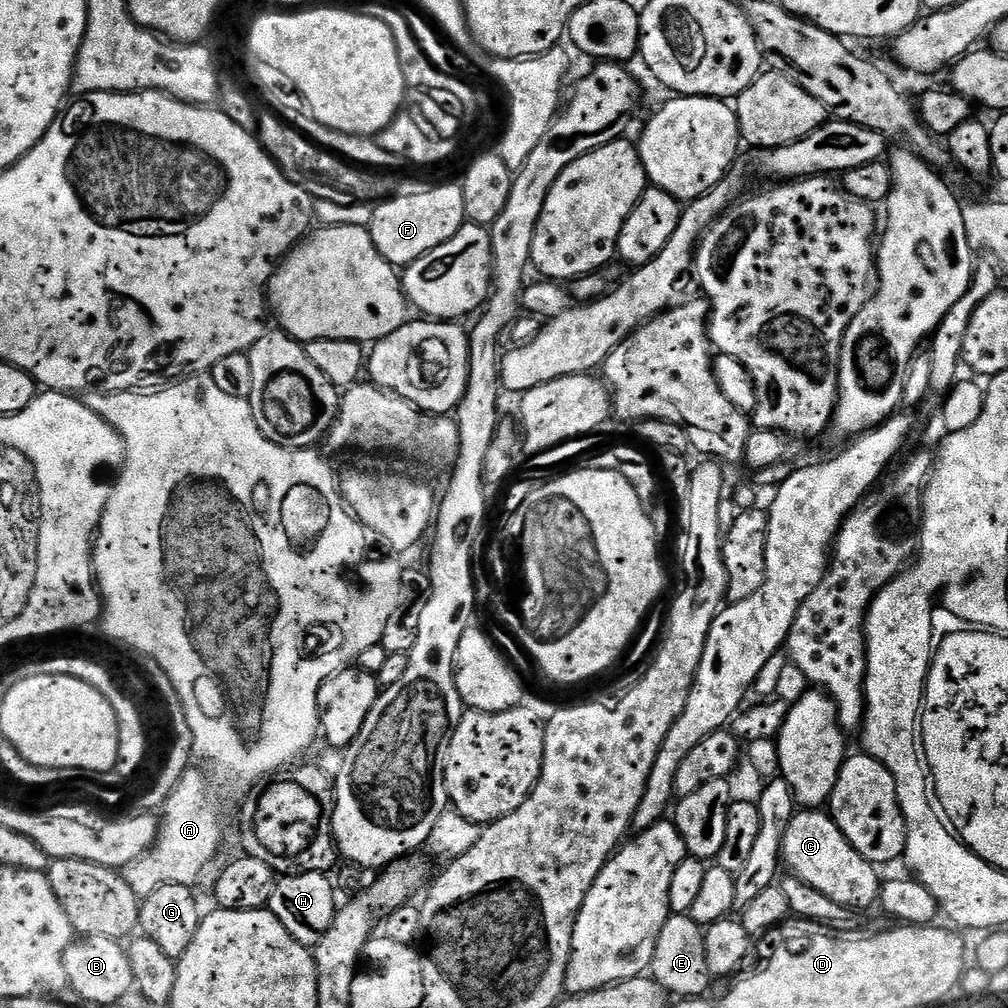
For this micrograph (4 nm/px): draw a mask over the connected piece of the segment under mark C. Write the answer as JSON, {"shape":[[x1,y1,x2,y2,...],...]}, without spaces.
{"shape":[[800,810,792,817,792,821,784,830,784,838,780,841,778,849,782,857,782,864,789,868,791,875,800,880,803,884,809,884,814,890,826,894,835,904,839,904,841,909,848,908,868,908,877,903,880,894,882,876,879,876,877,865,872,864,850,842,841,834,840,827,832,821,831,815,824,810]]}

